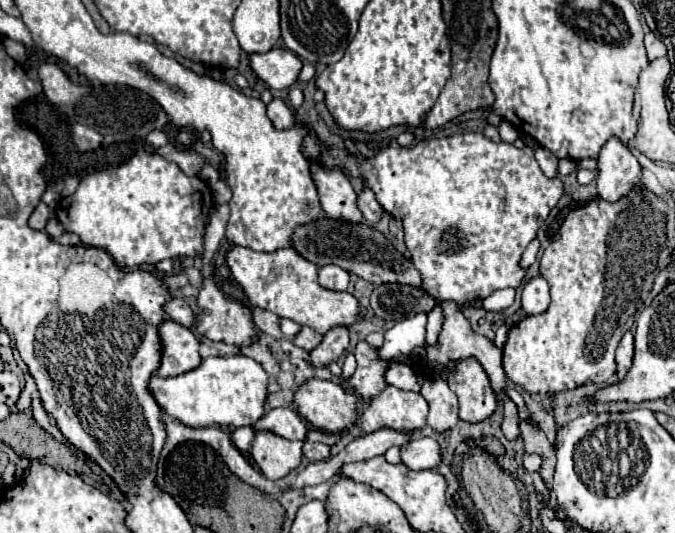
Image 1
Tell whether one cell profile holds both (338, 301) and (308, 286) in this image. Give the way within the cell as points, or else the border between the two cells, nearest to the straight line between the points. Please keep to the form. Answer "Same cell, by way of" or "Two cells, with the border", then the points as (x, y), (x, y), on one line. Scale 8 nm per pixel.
Same cell, by way of (323, 295)

